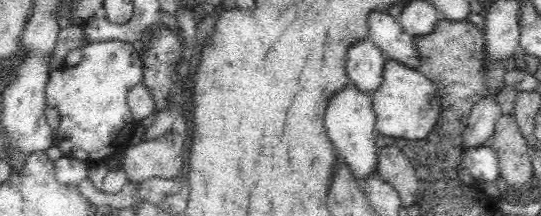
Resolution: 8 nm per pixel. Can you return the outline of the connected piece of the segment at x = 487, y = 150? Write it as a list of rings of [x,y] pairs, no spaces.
[[[487,144],[464,149],[462,162],[477,185],[480,182],[495,182],[500,174],[498,156]]]

